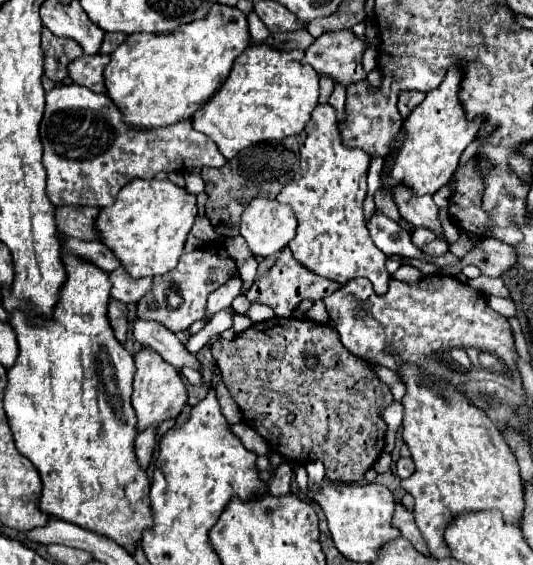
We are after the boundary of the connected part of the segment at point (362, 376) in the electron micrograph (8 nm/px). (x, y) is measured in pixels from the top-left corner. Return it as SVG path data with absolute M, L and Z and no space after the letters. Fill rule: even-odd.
M273 318L269 322L253 324L231 342L223 338L215 340L211 344L211 352L225 386L241 408L243 422L255 428L271 444L273 452L293 462L301 460L301 464L321 460L325 464L325 476L331 482L363 482L363 474L383 452L387 426L379 414L387 404L391 404L393 396L389 388L379 382L367 362L343 348L333 326L299 318ZM309 354L317 356L315 370L305 368L305 356Z

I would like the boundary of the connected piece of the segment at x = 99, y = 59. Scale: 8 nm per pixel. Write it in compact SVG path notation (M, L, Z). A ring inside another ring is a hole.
M79 56L79 60L73 60L67 66L67 74L69 78L79 84L79 86L87 86L91 92L105 92L103 86L103 68L105 64L109 64L109 56Z

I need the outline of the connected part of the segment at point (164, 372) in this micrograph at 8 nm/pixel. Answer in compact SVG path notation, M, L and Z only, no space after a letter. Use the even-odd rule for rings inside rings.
M143 346L133 356L133 360L137 366L137 374L135 374L135 382L133 382L131 404L137 414L137 430L141 432L151 424L161 424L167 418L179 416L179 412L187 404L187 388L179 376L179 370L173 368L171 364L167 364L155 350L151 350L147 346Z

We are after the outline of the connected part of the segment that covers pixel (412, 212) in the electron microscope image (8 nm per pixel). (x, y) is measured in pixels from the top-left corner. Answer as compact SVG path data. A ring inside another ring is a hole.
M399 188L399 192L395 192L395 196L391 196L391 198L397 204L401 218L411 222L415 228L425 226L425 228L433 230L437 234L437 238L443 238L441 224L437 220L439 208L435 206L431 196L411 196L411 192L407 192L407 188Z

